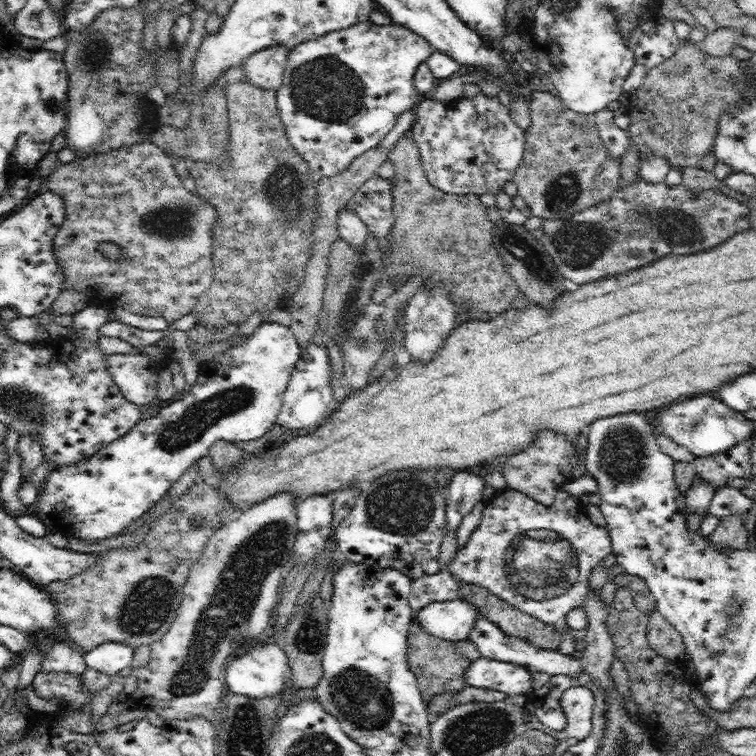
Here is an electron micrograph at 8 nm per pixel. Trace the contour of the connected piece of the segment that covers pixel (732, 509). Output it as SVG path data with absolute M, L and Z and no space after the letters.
M724 486L715 490L710 501L709 514L721 519L734 514L746 514L750 506L752 497L744 495L738 488Z

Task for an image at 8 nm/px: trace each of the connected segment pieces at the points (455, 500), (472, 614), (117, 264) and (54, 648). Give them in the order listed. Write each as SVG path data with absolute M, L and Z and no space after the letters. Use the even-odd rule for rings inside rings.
M458 472L450 480L446 495L446 533L458 529L462 518L470 514L478 502L484 501L482 492L485 486L484 477L480 478L470 472Z
M460 598L424 606L414 613L414 623L420 624L432 637L456 643L469 638L470 630L481 617L472 603Z
M150 140L142 143L137 143L122 149L117 149L107 153L106 155L92 155L88 159L80 159L76 157L73 162L68 164L61 163L46 180L49 190L54 194L59 194L64 199L66 204L66 218L56 233L53 240L53 251L58 261L58 264L64 271L64 288L63 290L76 290L76 292L84 292L88 296L88 305L96 307L105 307L107 310L114 308L123 308L134 314L142 314L146 316L161 316L169 323L192 313L198 298L210 288L213 284L214 270L212 262L212 228L217 220L217 213L212 204L203 200L198 194L194 194L186 189L183 184L183 179L175 172L175 167L172 166L171 158L156 144ZM102 242L113 242L123 250L121 259L108 259L104 257L98 246Z
M54 642L41 661L40 671L44 673L63 672L82 677L87 669L85 653L70 642Z

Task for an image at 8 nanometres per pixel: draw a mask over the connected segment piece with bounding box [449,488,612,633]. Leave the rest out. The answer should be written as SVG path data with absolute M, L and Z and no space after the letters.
M504 489L494 498L485 501L481 522L473 530L469 541L457 550L449 571L463 581L486 587L508 604L519 608L560 633L571 631L566 623L570 610L583 605L589 591L592 569L602 558L612 553L612 541L608 529L596 526L585 513L585 505L579 497L558 489L554 502L546 506L536 502L523 492Z

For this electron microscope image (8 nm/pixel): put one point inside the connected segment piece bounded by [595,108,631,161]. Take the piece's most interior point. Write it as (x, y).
(616, 141)

